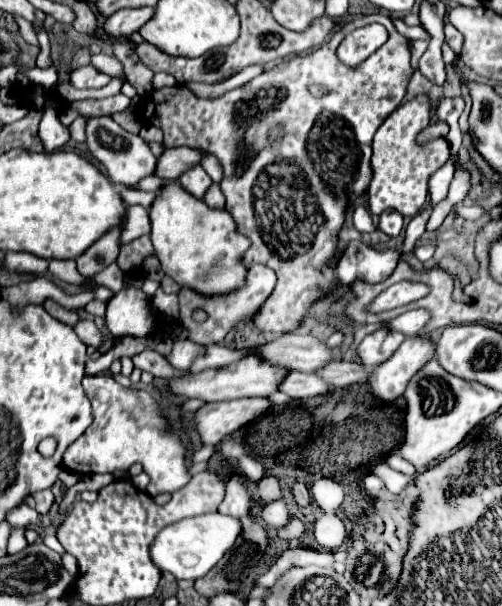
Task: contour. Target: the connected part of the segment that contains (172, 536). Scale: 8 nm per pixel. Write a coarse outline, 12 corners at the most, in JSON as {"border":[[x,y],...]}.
{"border":[[214,512],[170,524],[150,560],[178,580],[204,576],[240,536]]}

